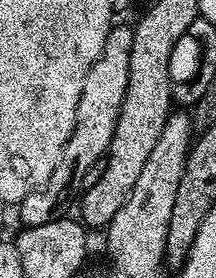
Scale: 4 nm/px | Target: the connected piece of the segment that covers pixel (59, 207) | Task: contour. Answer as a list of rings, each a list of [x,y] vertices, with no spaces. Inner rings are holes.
[[[115,23],[111,27],[108,38],[104,38],[104,50],[100,50],[100,58],[92,62],[92,70],[88,70],[88,78],[84,78],[84,90],[80,94],[80,106],[76,106],[76,126],[60,154],[60,162],[56,162],[56,170],[32,194],[28,194],[16,205],[16,212],[23,221],[23,225],[43,224],[53,220],[63,219],[67,215],[66,207],[70,204],[70,191],[74,188],[74,160],[98,160],[101,161],[110,151],[112,134],[116,134],[116,122],[120,118],[120,106],[124,106],[124,94],[128,90],[128,58],[132,58],[132,38],[134,29],[128,23]]]

